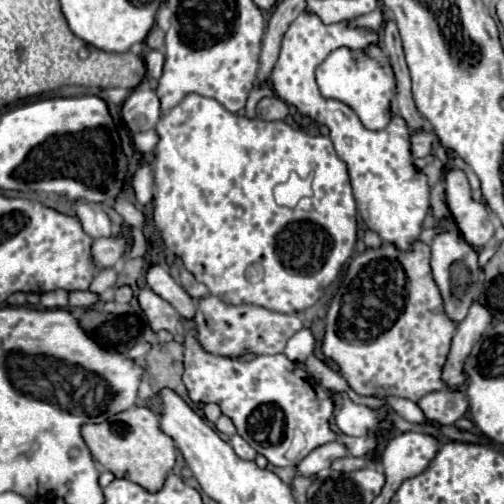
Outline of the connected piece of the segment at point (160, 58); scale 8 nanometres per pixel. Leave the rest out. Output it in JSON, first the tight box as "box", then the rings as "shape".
{"box":[144,50,164,80],"shape":[[[146,50],[144,52],[144,64],[146,64],[146,76],[158,80],[162,76],[164,66],[164,54],[158,50]]]}

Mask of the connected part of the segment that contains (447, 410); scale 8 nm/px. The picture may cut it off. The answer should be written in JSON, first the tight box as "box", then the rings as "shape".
{"box":[418,388,468,426],"shape":[[[444,388],[426,394],[422,400],[418,400],[418,406],[422,408],[426,420],[434,420],[448,426],[464,416],[464,412],[468,410],[468,400],[462,392]]]}

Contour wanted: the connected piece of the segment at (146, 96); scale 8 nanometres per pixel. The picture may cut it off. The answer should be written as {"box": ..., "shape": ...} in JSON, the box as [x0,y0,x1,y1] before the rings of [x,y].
{"box":[120,86,162,134],"shape":[[[138,86],[124,100],[124,104],[120,108],[120,114],[122,114],[122,120],[124,120],[126,128],[132,134],[152,130],[162,116],[160,100],[158,100],[158,96],[152,88],[148,88],[148,86],[140,88]]]}

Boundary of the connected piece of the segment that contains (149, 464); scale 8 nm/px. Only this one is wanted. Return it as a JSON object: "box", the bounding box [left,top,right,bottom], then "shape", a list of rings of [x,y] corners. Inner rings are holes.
{"box":[82,406,176,492],"shape":[[[136,406],[120,412],[104,424],[84,424],[82,438],[96,462],[108,468],[116,478],[132,480],[148,492],[162,490],[166,476],[176,464],[174,440],[160,430],[158,414],[154,414],[146,406]]]}

